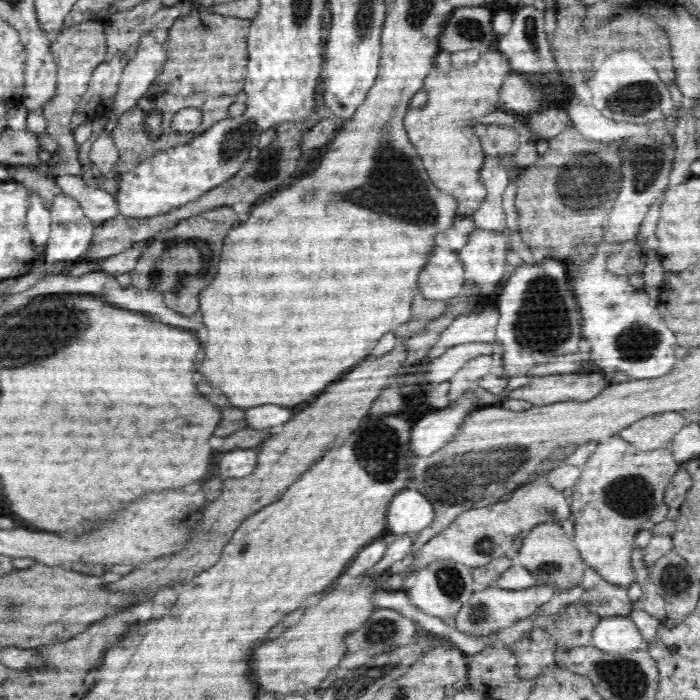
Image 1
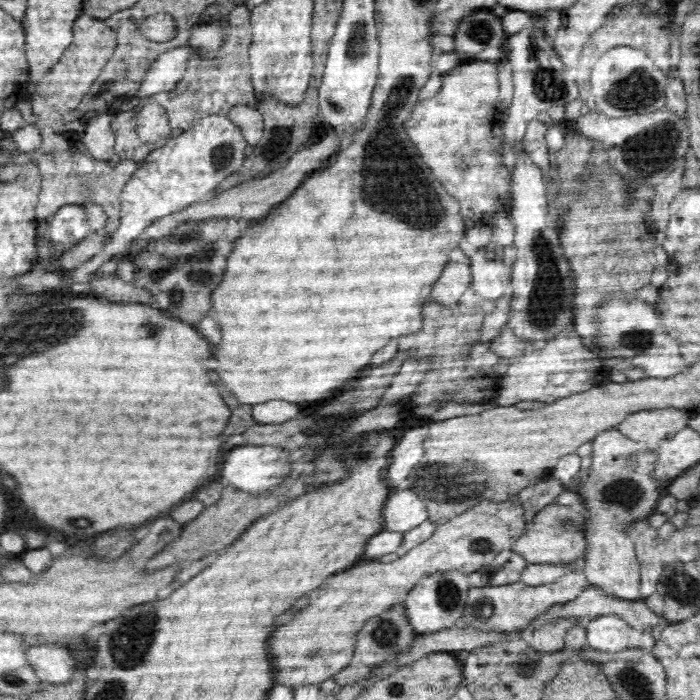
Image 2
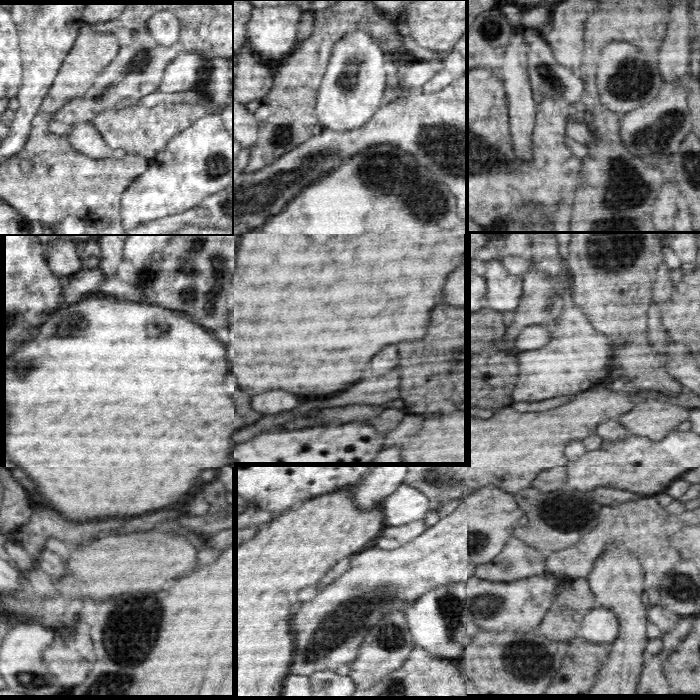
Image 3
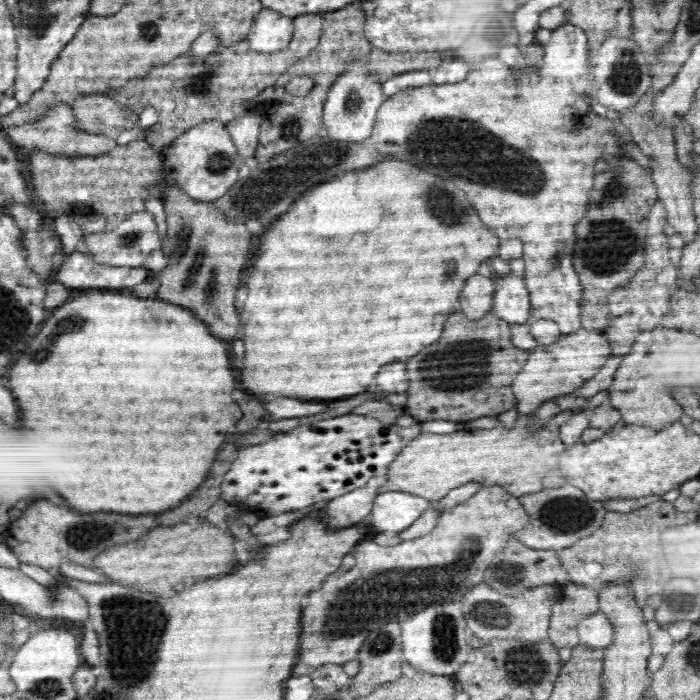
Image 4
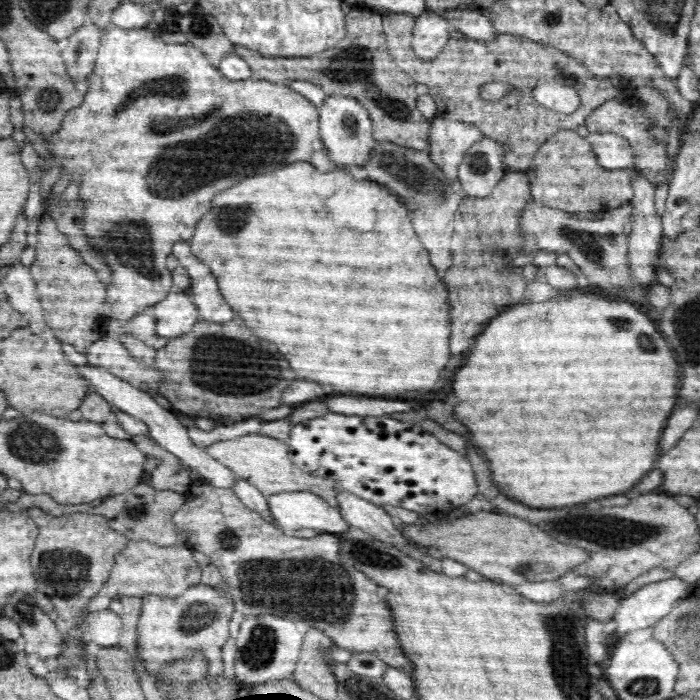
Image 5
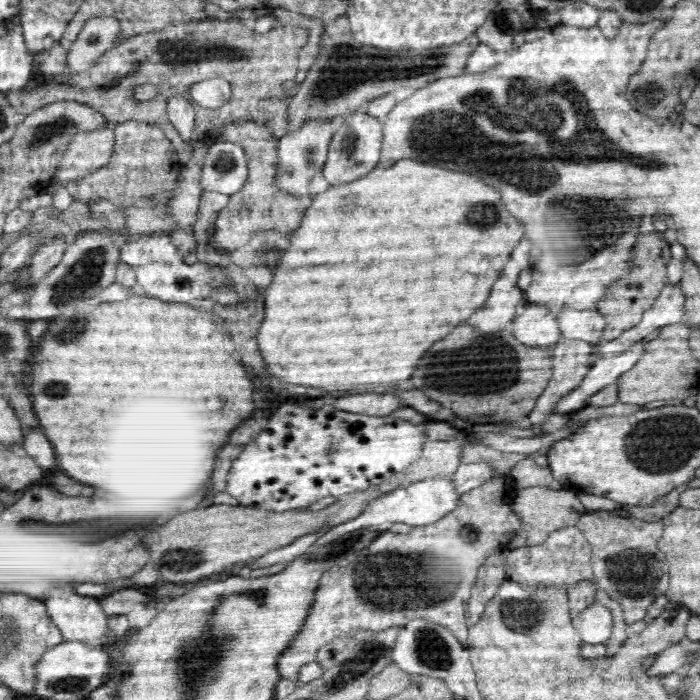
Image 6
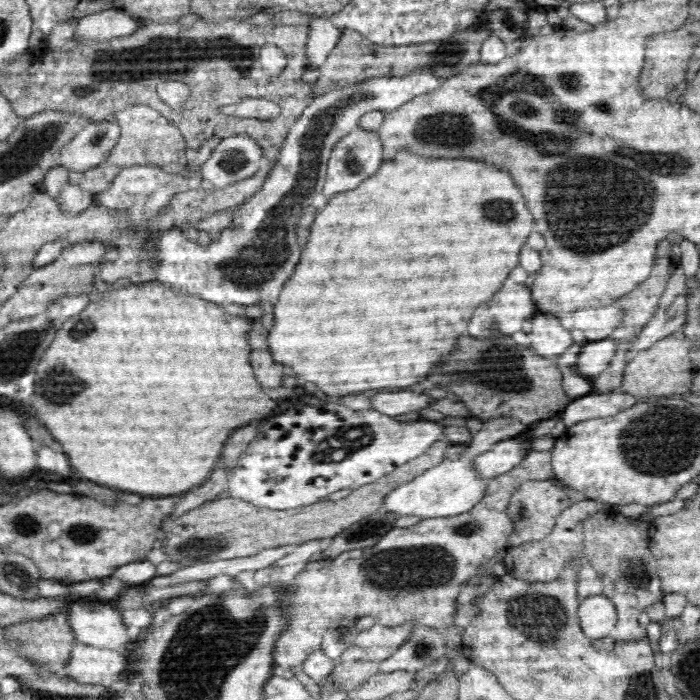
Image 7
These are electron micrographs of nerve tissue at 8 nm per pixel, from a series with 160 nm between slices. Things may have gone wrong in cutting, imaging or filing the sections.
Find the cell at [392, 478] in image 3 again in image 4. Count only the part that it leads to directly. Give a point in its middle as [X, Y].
[352, 509]

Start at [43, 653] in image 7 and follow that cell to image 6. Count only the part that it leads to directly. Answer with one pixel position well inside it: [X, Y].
[8, 646]

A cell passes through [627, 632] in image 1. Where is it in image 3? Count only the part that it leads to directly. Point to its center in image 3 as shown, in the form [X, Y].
[602, 625]

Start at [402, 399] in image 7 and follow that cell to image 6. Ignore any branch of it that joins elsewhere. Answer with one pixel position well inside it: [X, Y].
[363, 404]

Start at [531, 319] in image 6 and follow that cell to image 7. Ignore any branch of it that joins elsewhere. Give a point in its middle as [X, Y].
[547, 338]

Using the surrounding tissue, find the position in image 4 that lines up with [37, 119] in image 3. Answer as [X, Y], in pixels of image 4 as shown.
[39, 115]

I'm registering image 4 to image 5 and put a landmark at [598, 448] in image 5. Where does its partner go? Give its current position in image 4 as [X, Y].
[101, 448]

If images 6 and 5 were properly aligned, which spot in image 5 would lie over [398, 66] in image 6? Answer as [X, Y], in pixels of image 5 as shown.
[301, 66]

